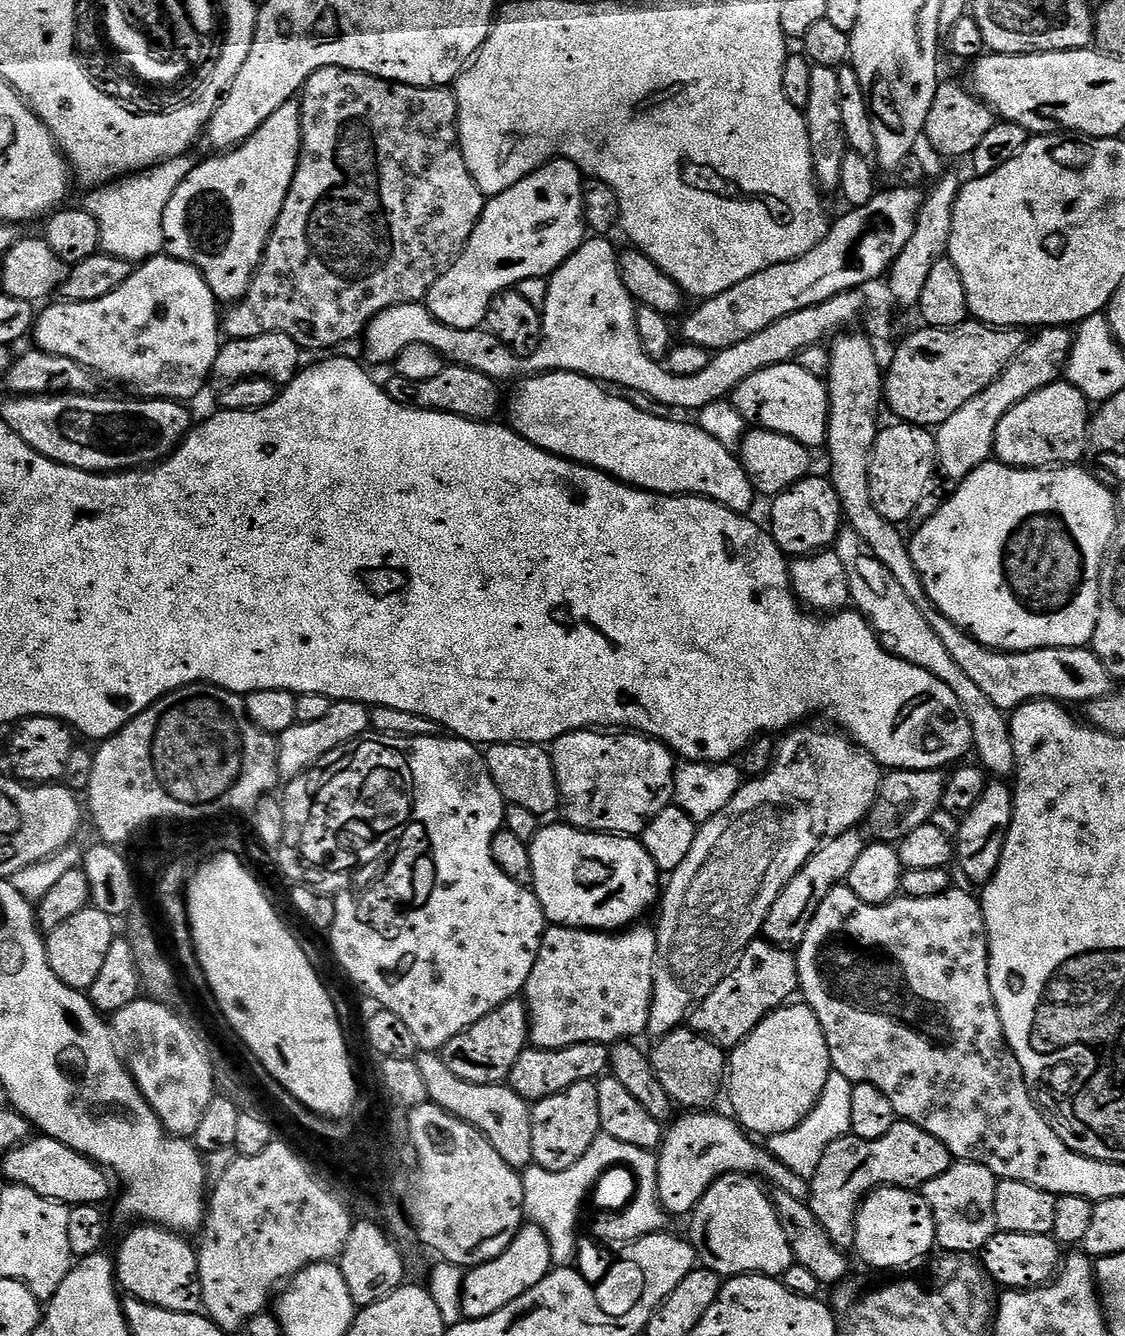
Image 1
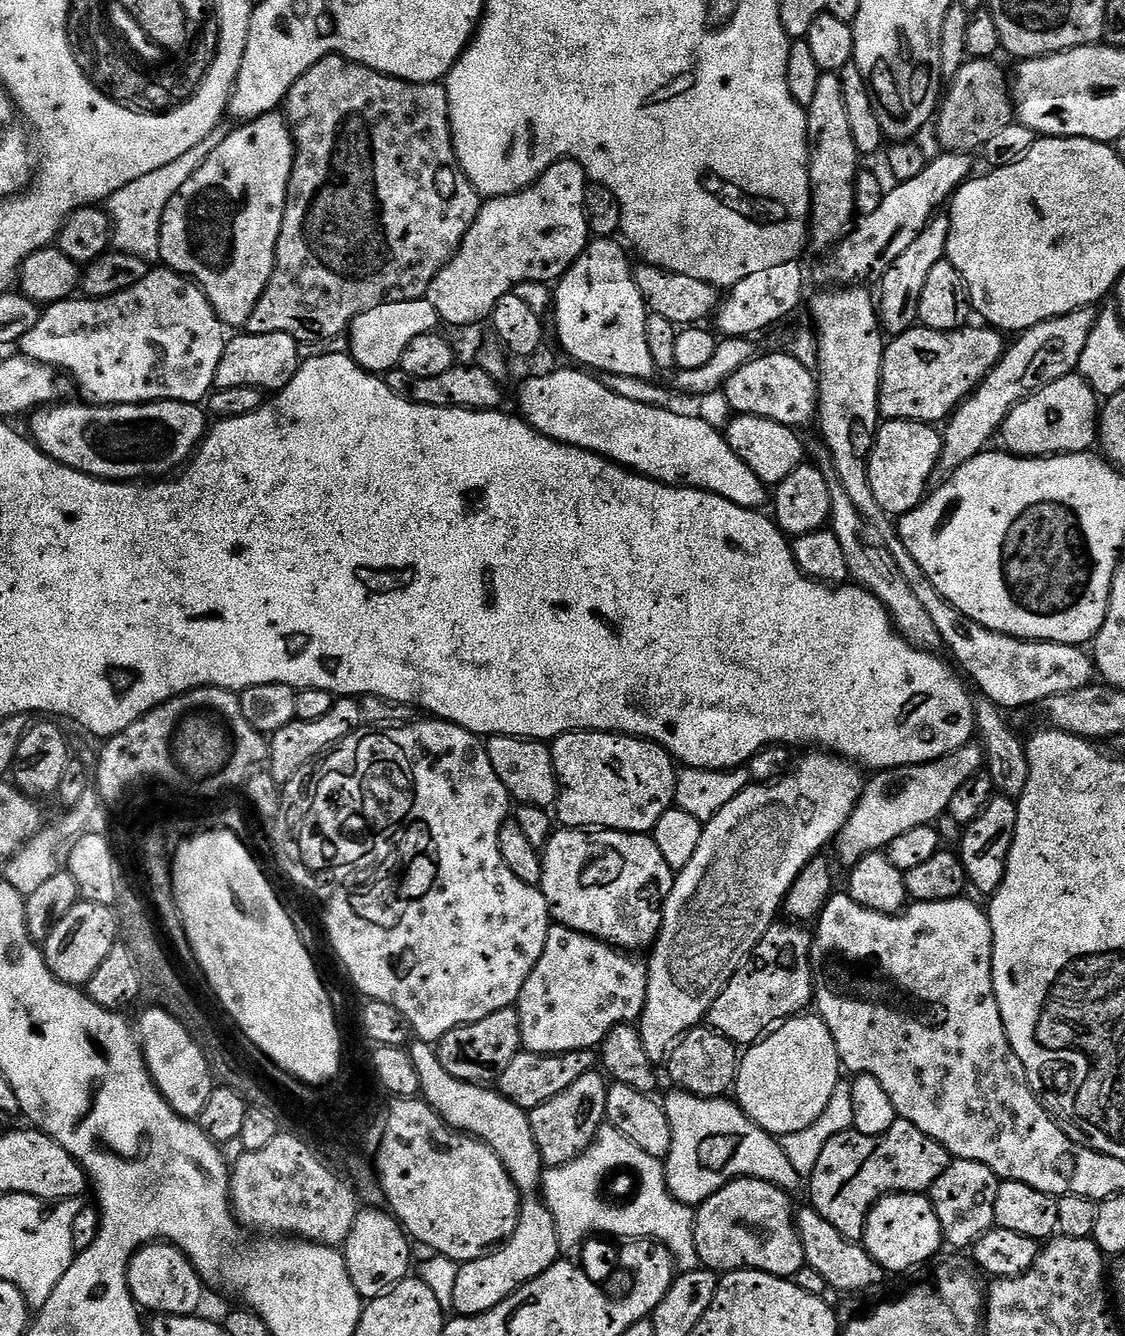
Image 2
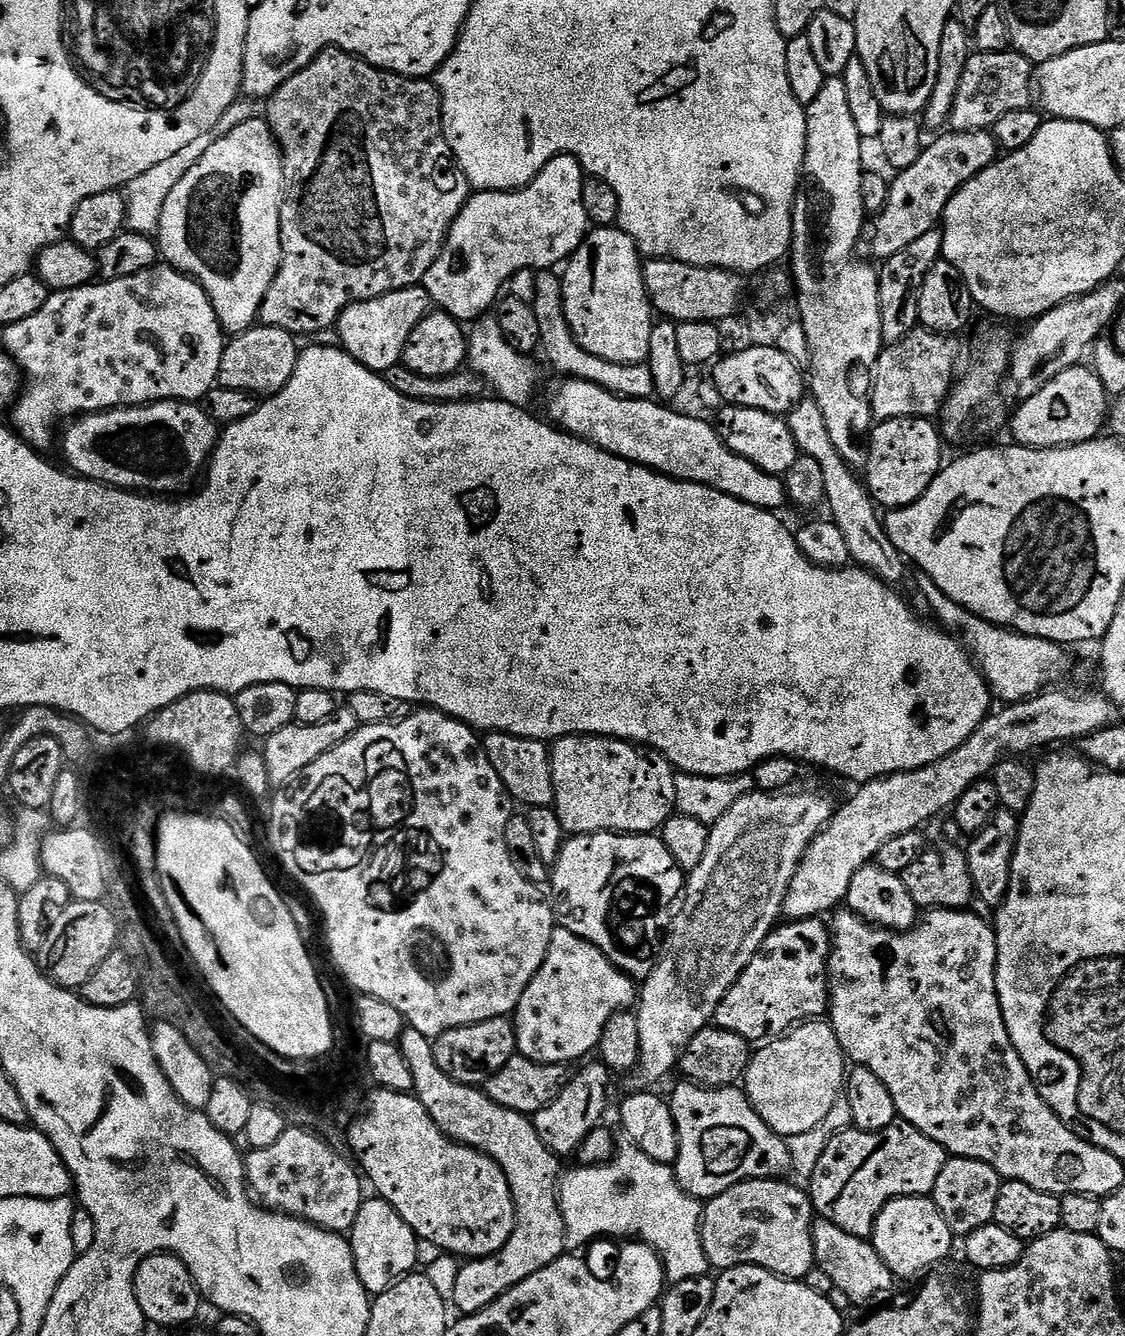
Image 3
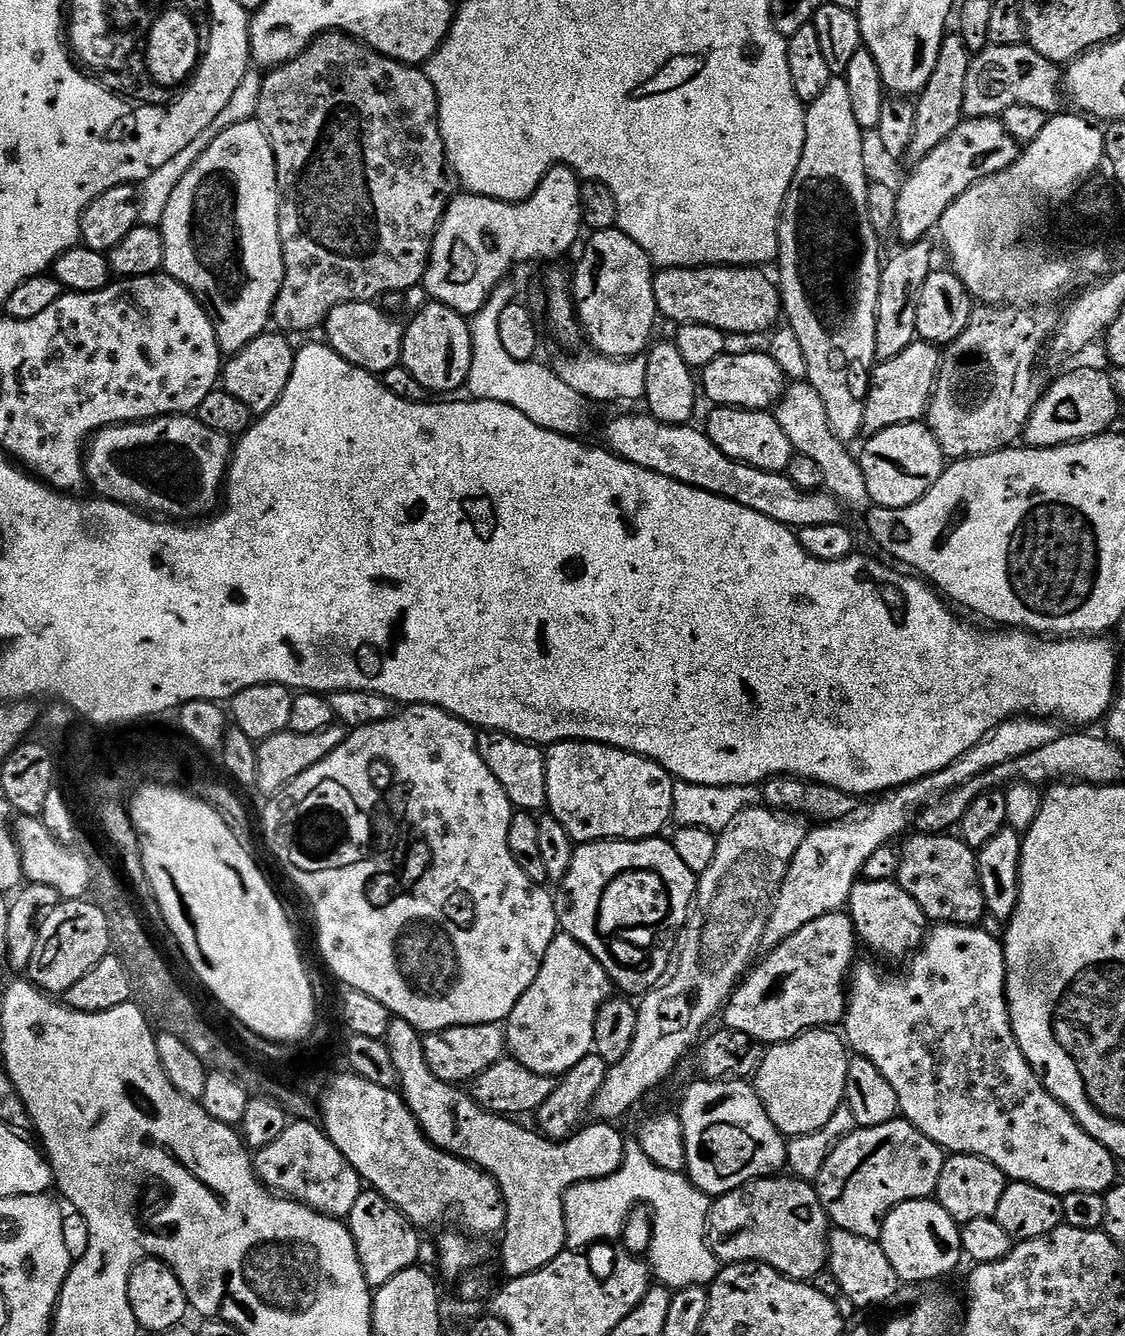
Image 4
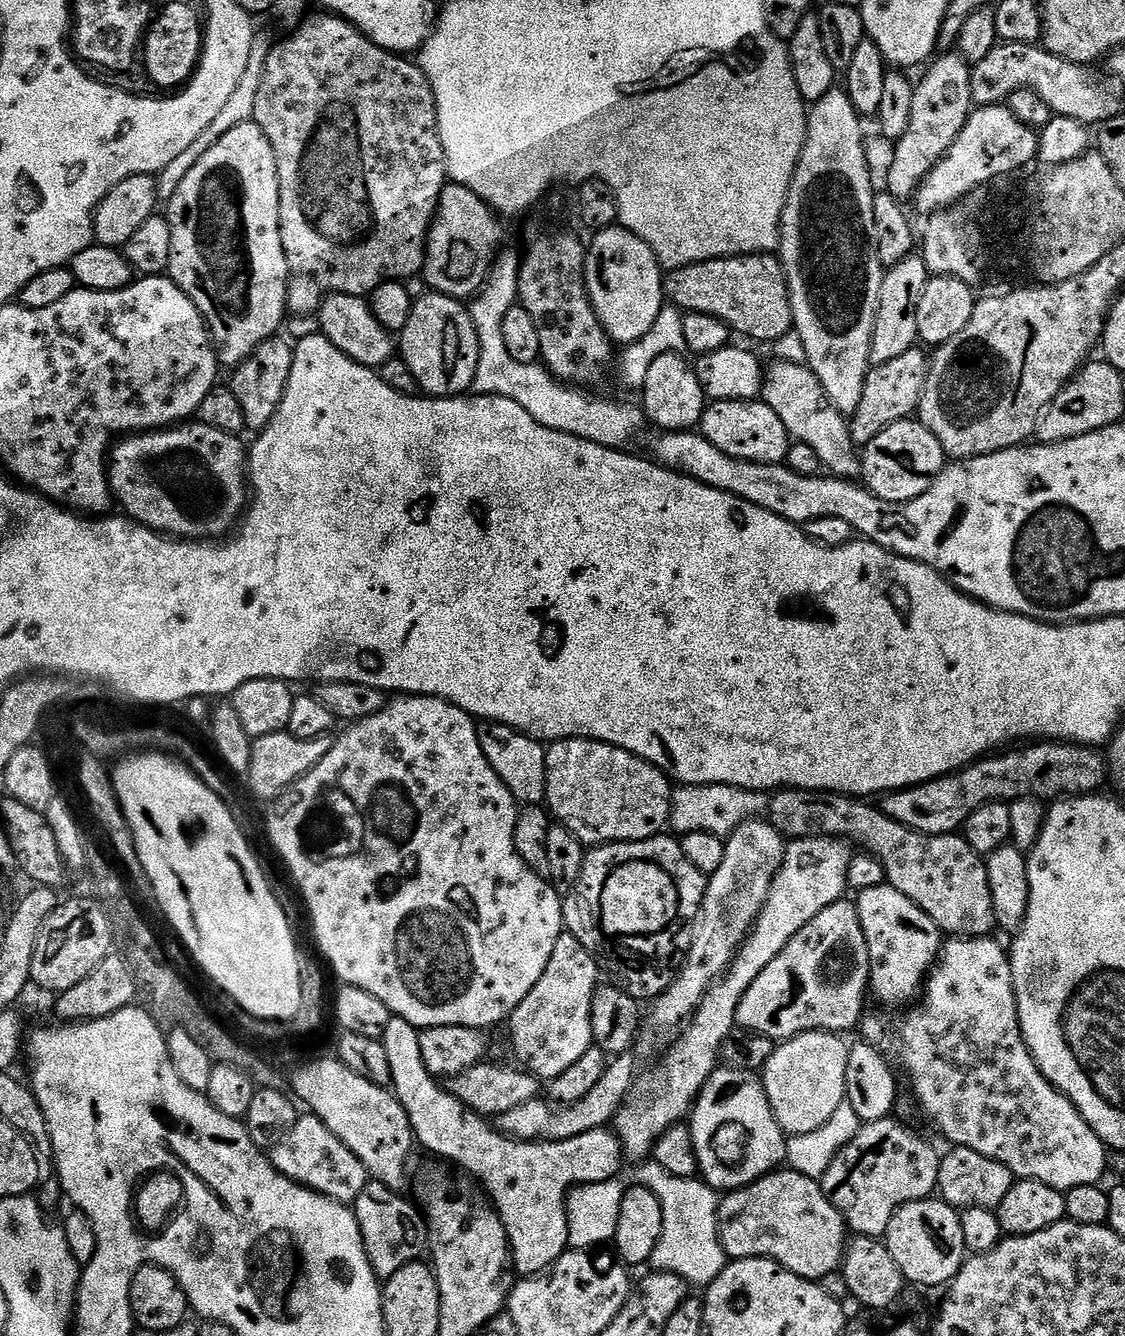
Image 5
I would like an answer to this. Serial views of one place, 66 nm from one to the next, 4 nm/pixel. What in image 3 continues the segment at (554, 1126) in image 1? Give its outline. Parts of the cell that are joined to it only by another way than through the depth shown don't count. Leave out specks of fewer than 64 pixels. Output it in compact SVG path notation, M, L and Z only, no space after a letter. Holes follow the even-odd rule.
M593 1062L585 1063L571 1073L568 1085L542 1110L531 1117L534 1130L538 1130L538 1138L550 1149L555 1156L567 1158L568 1155L579 1153L581 1142L587 1136L593 1135L608 1108L608 1083L614 1080L613 1073L608 1071L605 1064Z

